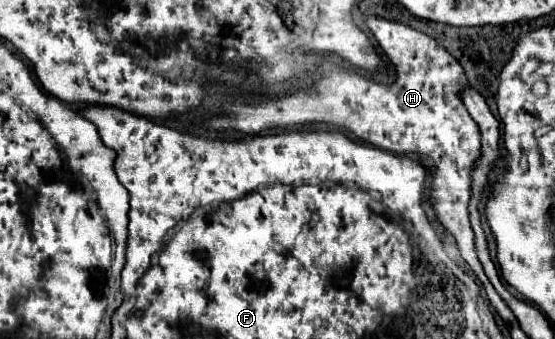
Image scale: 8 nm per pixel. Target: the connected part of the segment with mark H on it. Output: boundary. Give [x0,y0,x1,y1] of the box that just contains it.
[212,18,516,320]

